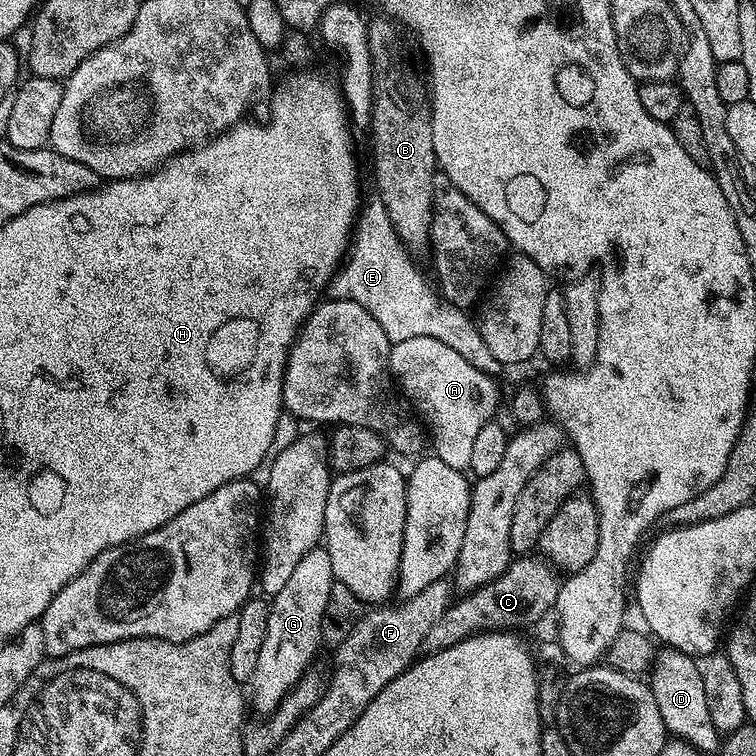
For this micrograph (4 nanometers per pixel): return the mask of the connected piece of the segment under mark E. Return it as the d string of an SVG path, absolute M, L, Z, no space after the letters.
M372 198L372 201L363 205L358 219L354 225L354 239L350 244L350 255L343 263L343 266L332 277L326 289L327 295L333 300L349 300L358 302L362 310L374 314L374 322L386 330L386 338L390 342L406 338L427 337L436 338L443 345L450 346L455 353L462 358L484 371L488 376L499 377L502 366L498 358L486 347L486 341L482 339L479 323L475 319L468 317L469 313L465 309L456 307L440 295L435 287L428 285L428 280L416 269L416 264L411 260L409 249L405 248L404 243L398 238L394 226L390 222L390 214L386 214L386 206L379 198Z

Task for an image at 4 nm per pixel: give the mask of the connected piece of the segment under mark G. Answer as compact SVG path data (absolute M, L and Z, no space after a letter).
M323 546L312 548L304 555L302 562L282 590L278 590L276 596L271 597L268 610L268 625L266 626L266 642L262 642L262 651L258 654L258 666L254 666L254 674L250 681L250 704L257 708L260 714L271 714L284 700L284 695L292 691L301 680L305 679L308 667L316 656L316 651L322 648L320 639L320 627L322 626L322 614L326 614L326 602L330 602L330 590L334 583L332 567L330 566L330 554Z

